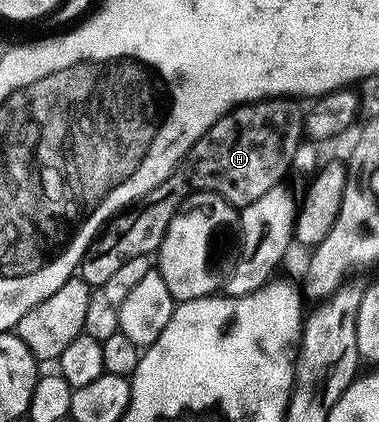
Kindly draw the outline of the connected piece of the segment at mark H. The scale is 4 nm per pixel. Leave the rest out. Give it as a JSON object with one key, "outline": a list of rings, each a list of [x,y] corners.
{"outline":[[[269,97],[263,101],[250,101],[246,105],[238,105],[214,127],[190,147],[190,151],[180,162],[179,166],[173,169],[172,173],[154,191],[150,191],[139,201],[128,206],[127,209],[116,214],[96,237],[86,247],[78,266],[78,275],[89,287],[95,287],[106,283],[111,279],[129,259],[138,259],[138,255],[152,255],[157,252],[166,235],[166,227],[170,227],[170,219],[179,211],[184,203],[184,198],[191,193],[217,193],[225,197],[231,205],[243,207],[254,203],[261,195],[266,195],[270,187],[281,184],[292,165],[292,157],[288,152],[296,153],[300,149],[300,137],[305,136],[304,118],[305,110],[300,110],[301,102],[287,97]]]}

